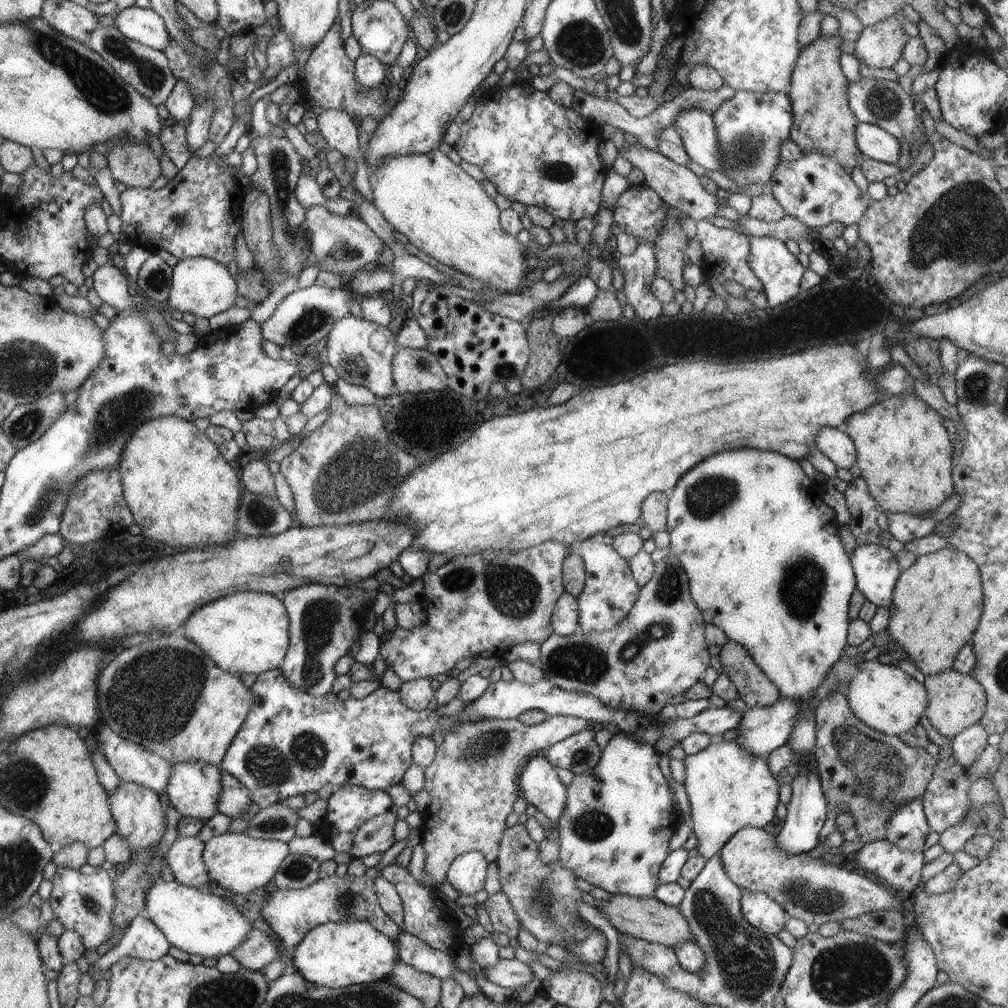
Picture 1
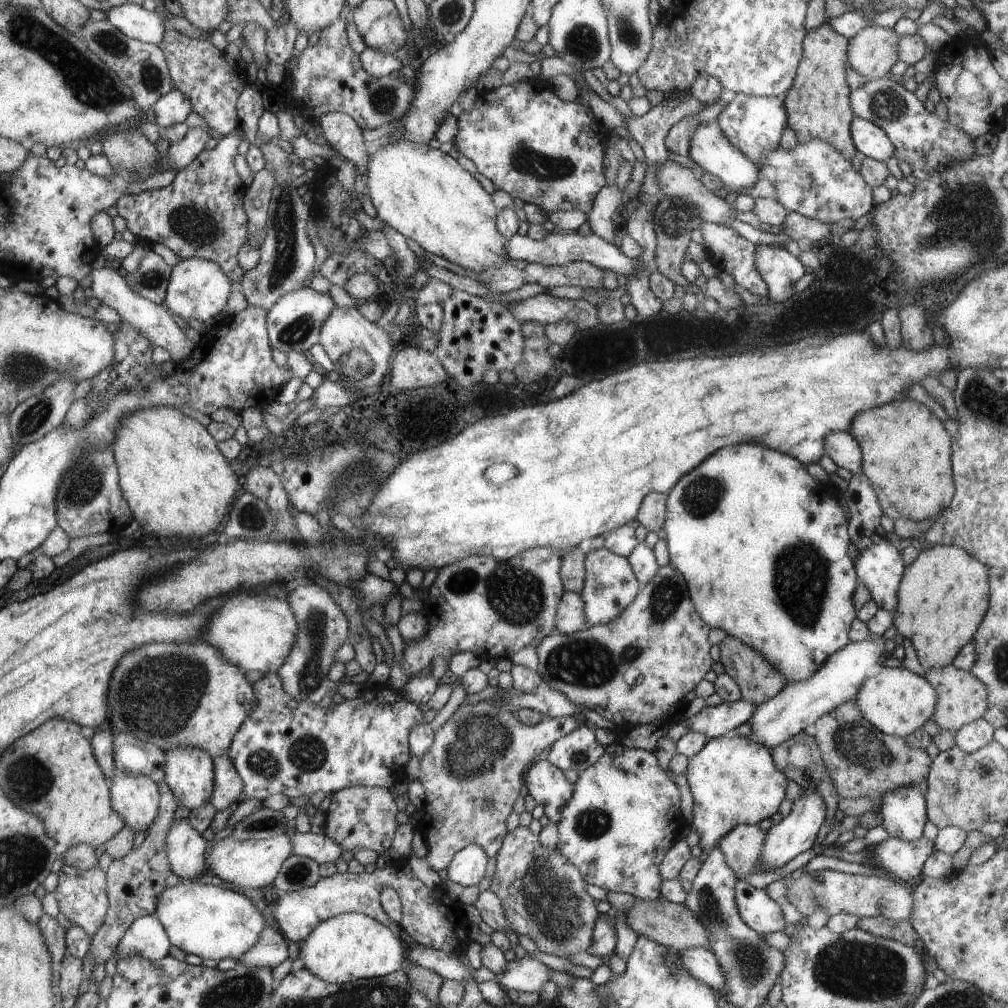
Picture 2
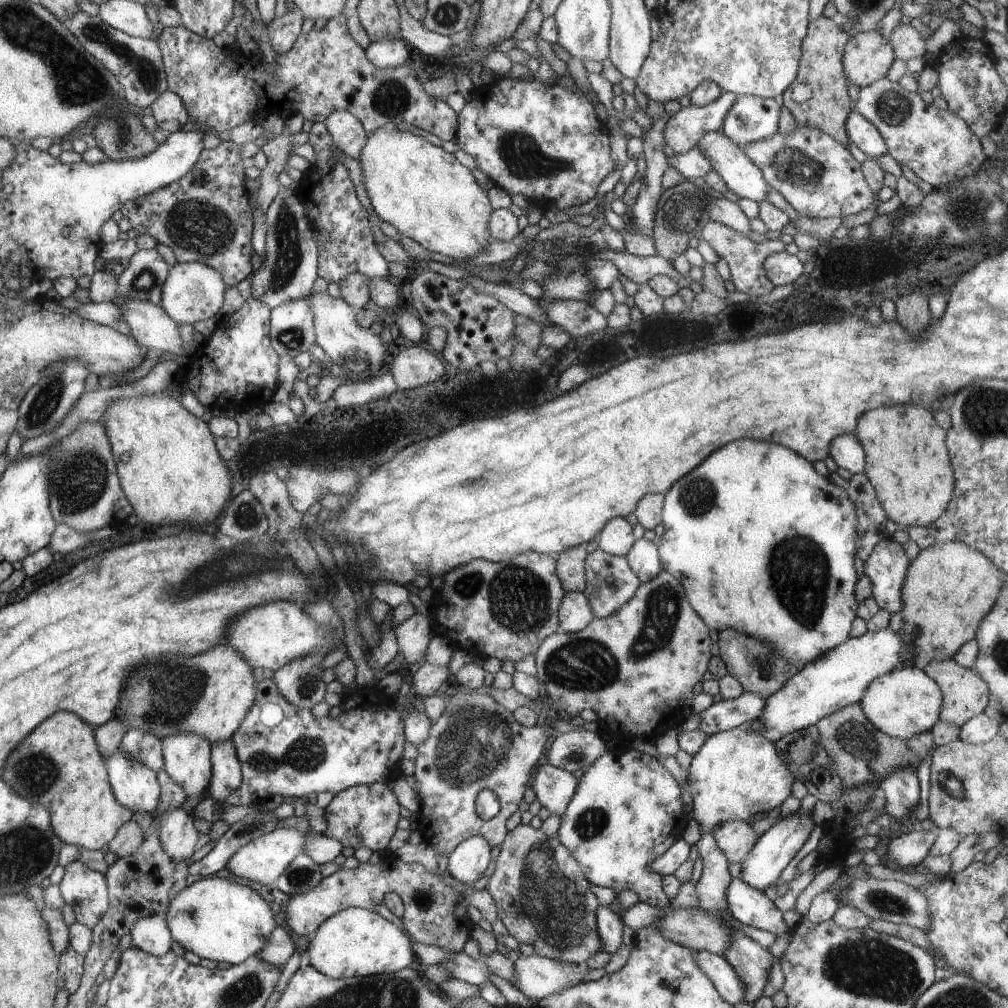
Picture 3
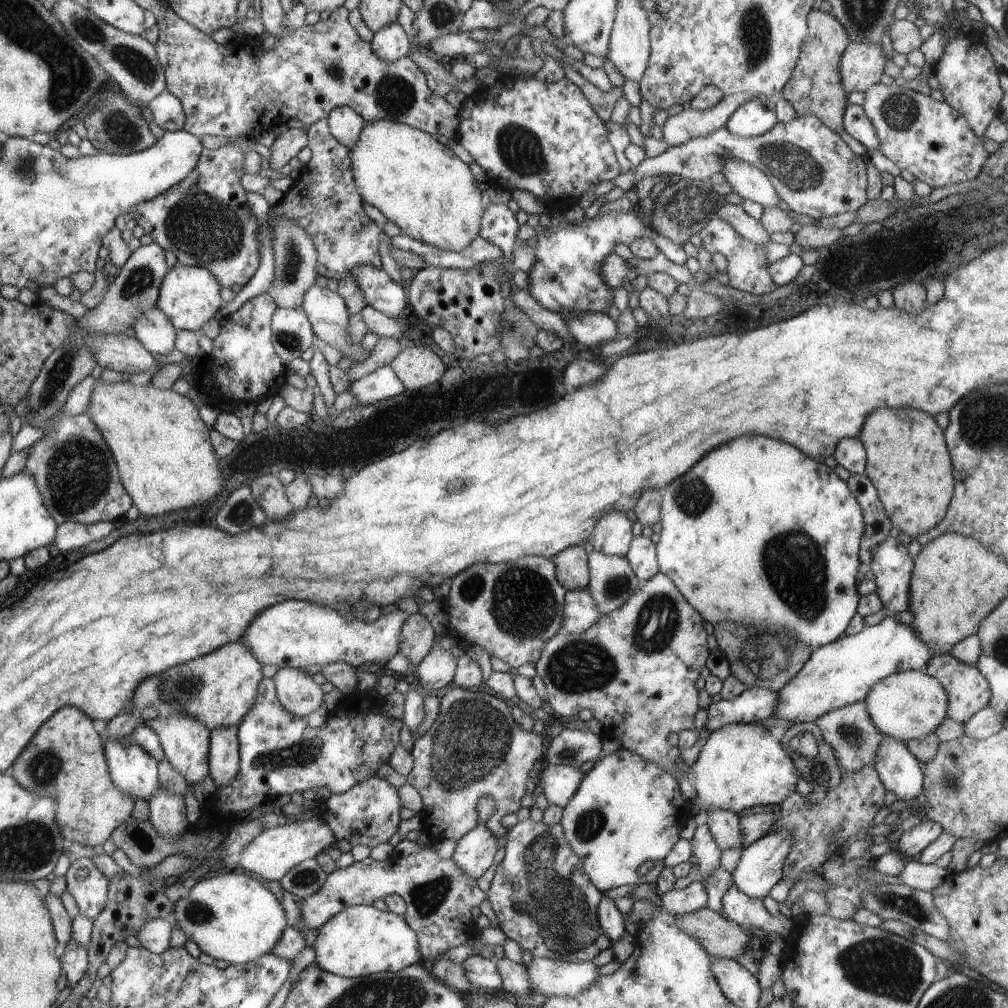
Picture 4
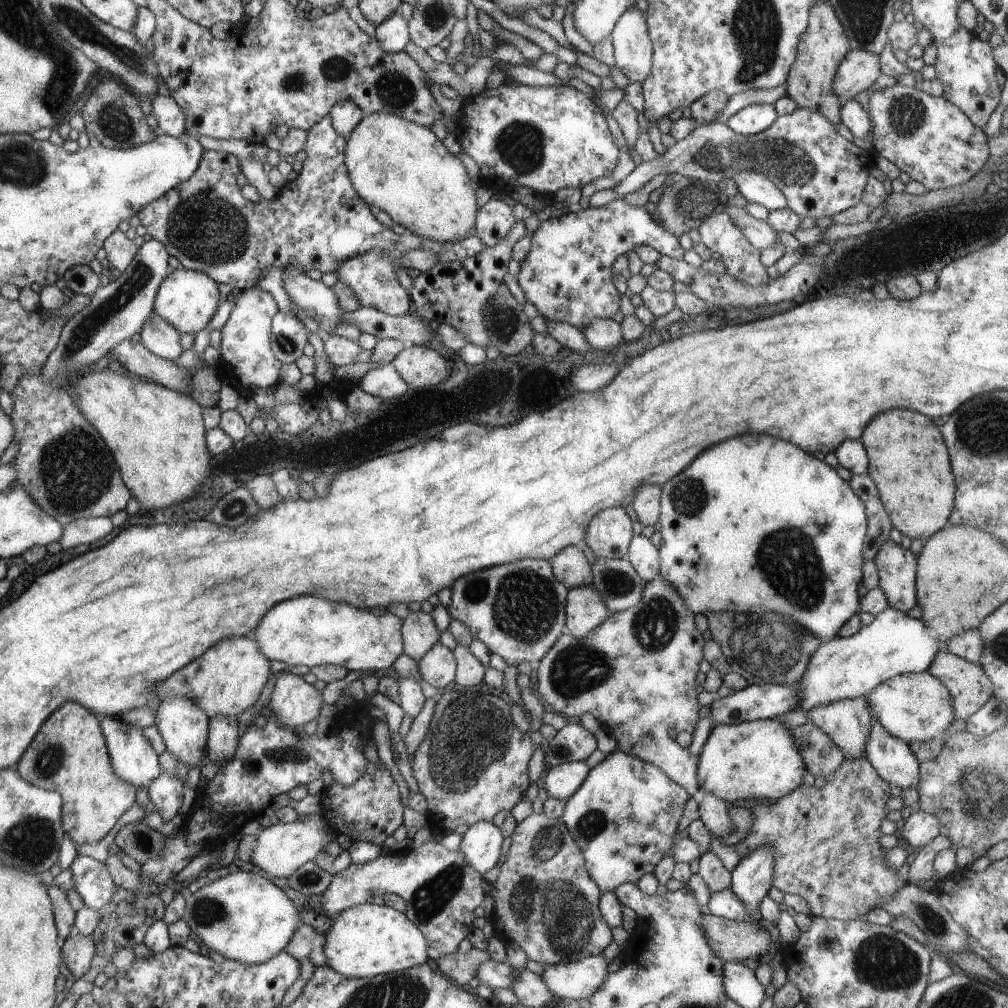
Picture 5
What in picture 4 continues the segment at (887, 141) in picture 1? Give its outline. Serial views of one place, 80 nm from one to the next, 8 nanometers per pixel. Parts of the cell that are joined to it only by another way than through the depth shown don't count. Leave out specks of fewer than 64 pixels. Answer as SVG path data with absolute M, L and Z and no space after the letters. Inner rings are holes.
M850 103L845 108L843 127L854 140L858 140L867 150L878 150L880 148L880 139L860 104Z

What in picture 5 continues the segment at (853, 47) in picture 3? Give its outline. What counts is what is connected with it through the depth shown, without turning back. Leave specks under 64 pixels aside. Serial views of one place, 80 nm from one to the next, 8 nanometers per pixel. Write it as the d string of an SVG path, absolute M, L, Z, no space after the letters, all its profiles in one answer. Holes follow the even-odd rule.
M865 48L850 49L838 65L833 87L842 103L868 90L880 72L879 54Z

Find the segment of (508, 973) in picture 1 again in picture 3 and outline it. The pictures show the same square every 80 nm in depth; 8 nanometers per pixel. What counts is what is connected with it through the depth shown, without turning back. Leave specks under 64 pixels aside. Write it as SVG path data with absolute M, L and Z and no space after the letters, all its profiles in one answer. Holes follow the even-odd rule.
M535 954L520 955L514 962L514 968L514 987L534 1000L580 984L588 971L585 965L569 964Z

